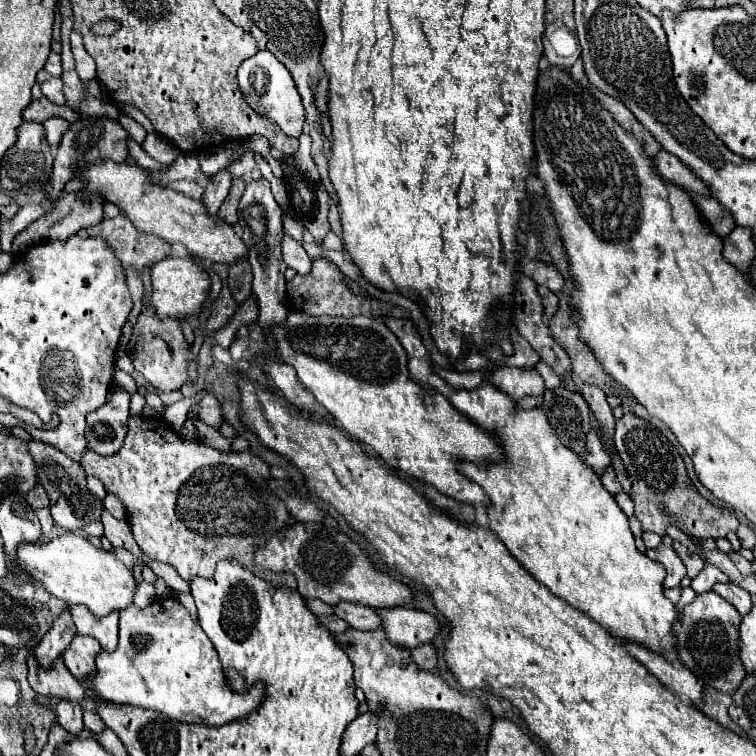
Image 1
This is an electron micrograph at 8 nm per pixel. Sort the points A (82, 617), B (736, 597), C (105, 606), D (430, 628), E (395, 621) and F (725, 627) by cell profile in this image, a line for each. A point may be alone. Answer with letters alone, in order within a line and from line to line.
A
B
C
D E
F

